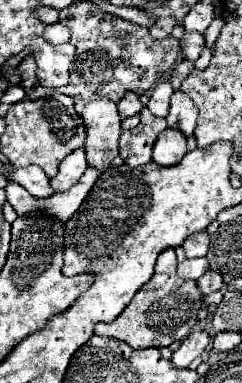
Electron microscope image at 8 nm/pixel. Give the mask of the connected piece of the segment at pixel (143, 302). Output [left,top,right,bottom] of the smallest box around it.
[95,248,203,348]

